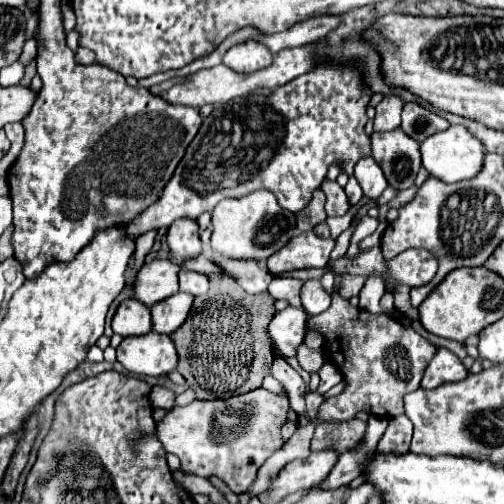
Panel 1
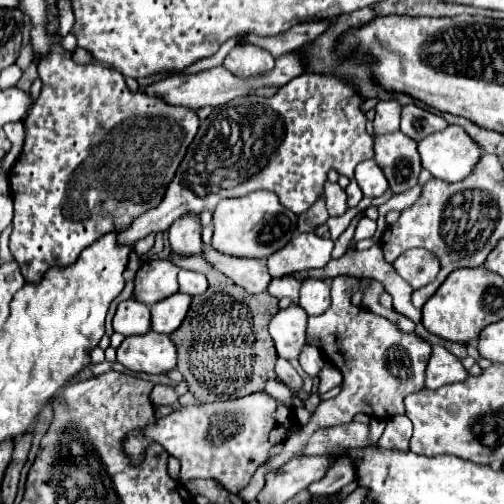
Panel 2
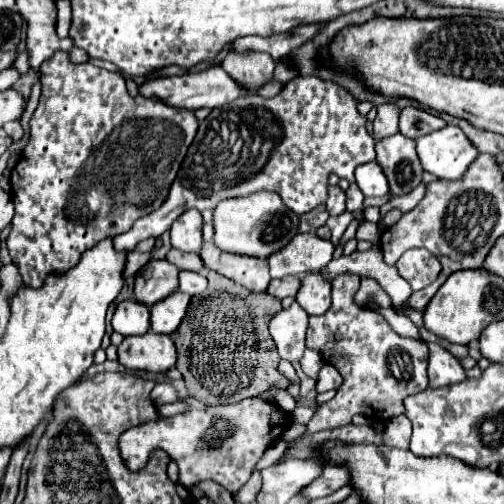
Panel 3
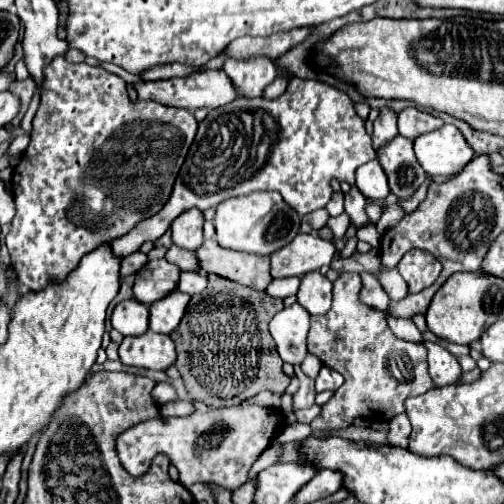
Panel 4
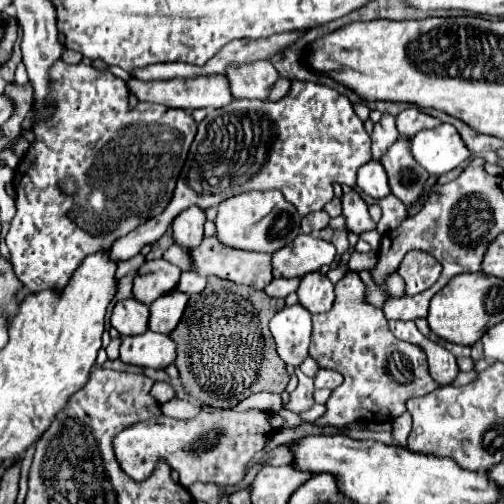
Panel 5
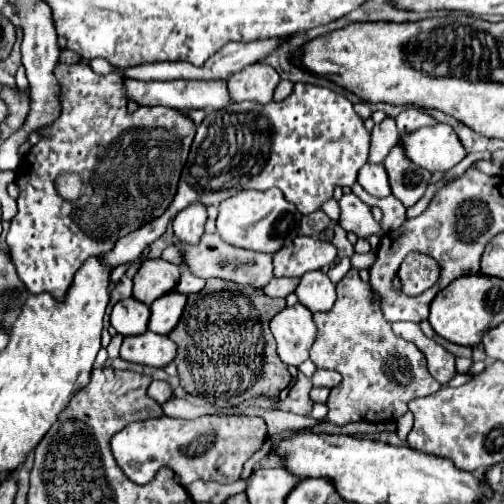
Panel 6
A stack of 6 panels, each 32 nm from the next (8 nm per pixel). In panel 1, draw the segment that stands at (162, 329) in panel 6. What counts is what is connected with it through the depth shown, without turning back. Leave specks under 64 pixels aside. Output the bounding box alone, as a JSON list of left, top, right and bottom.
[150,292,194,334]

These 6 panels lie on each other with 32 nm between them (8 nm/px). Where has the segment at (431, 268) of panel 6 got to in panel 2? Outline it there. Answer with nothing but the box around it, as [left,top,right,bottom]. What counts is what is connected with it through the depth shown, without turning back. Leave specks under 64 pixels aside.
[394,248,440,290]

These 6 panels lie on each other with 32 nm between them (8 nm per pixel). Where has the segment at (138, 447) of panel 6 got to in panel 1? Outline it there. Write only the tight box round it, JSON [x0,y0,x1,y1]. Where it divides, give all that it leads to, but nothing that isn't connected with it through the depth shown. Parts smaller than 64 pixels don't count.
[154,388,298,494]

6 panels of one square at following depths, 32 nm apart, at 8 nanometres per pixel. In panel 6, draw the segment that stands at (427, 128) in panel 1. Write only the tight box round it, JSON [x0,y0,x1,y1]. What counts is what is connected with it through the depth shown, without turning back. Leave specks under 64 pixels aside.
[396,108,436,134]

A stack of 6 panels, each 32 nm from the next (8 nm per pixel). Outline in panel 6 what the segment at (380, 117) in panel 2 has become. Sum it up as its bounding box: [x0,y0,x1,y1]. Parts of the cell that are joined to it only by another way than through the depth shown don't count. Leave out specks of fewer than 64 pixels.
[368,118,400,164]

